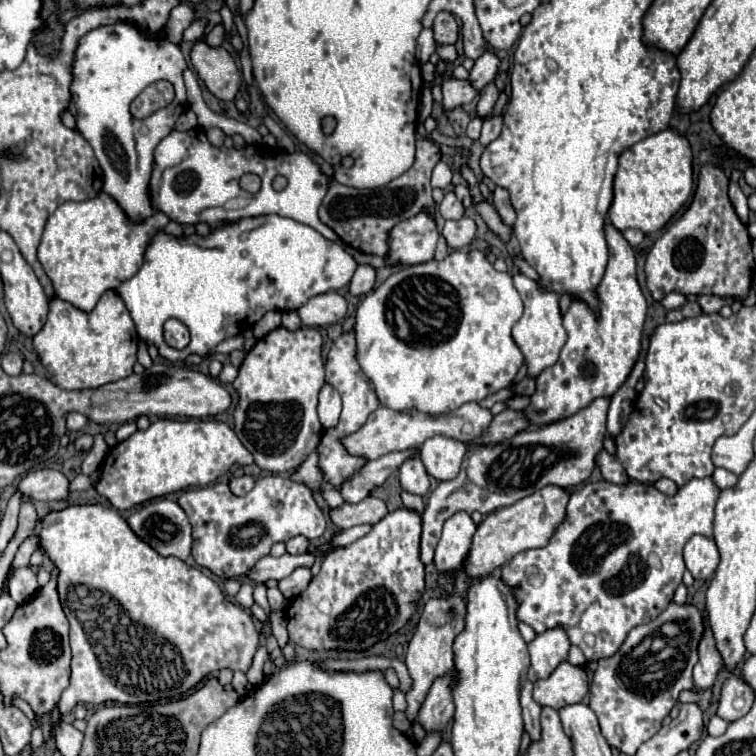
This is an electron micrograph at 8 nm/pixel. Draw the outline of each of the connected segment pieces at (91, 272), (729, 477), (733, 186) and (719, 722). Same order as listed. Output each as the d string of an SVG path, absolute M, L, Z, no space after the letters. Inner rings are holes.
M104 191L88 201L68 201L48 217L38 247L38 261L52 279L54 291L60 299L82 311L92 311L104 291L116 289L138 273L150 239L162 231L168 221L170 219L160 211L148 219L132 221Z
M714 469L714 473L712 473L712 479L714 479L714 485L718 487L718 489L730 489L730 487L734 487L734 483L738 481L738 477L734 475L734 473L730 473L730 471L726 471L726 469Z
M737 169L732 171L730 176L728 195L738 217L743 223L747 224L750 209L748 207L747 196L742 192L738 183L741 177L742 172Z
M712 715L710 721L706 723L706 731L708 731L710 735L716 735L716 737L722 735L722 733L726 731L726 727L728 727L728 723L726 723L724 719L720 719L718 715Z

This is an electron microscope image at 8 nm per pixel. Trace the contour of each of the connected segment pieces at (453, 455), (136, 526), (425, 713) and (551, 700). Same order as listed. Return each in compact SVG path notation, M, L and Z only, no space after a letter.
M432 437L424 441L424 453L420 447L420 461L424 463L428 475L436 477L438 481L448 481L458 475L466 449L468 447L462 441L450 437Z
M154 499L152 503L144 505L142 509L138 509L136 513L132 513L128 517L128 525L132 527L132 531L144 539L152 549L156 549L160 555L168 557L174 555L182 561L186 561L190 557L190 547L192 547L192 529L188 523L186 513L182 511L182 507L176 501L170 499Z
M450 671L446 677L440 677L434 681L432 689L428 691L420 713L418 713L418 725L426 731L444 731L448 721L454 715L454 703L452 703L452 681L454 671Z
M562 661L548 679L534 683L534 701L542 707L562 709L580 703L588 693L588 673L584 667Z

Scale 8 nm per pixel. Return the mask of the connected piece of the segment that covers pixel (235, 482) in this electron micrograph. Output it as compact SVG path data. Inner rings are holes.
M242 475L242 477L234 477L230 479L230 491L234 495L246 495L252 487L254 487L254 479L250 475Z

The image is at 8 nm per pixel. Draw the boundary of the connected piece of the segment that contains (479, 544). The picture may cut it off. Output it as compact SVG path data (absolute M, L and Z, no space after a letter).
M546 485L540 491L520 499L518 503L490 513L478 525L478 529L474 533L472 549L470 549L470 555L466 561L466 573L474 579L486 577L486 575L498 571L508 561L508 557L512 559L520 551L544 547L550 541L550 537L554 535L558 523L562 523L562 519L566 517L568 499L570 499L570 493L566 489L562 489L558 485Z

